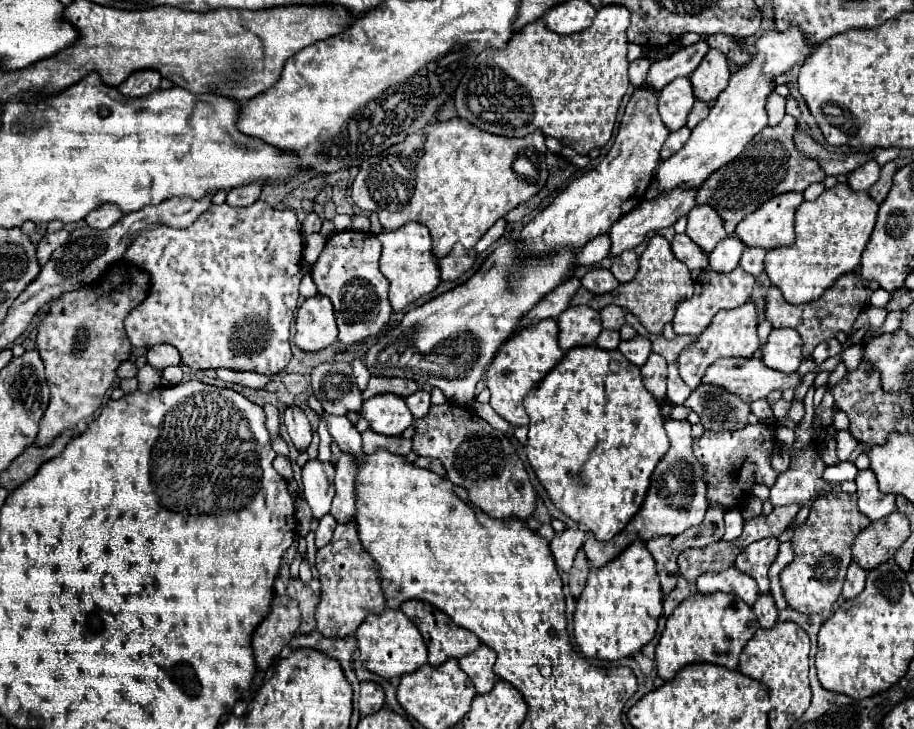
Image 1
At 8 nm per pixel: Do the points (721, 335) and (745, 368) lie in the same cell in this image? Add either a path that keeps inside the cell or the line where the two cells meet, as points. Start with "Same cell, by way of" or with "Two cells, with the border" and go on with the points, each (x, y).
Two cells, with the border (701, 382), (703, 372), (706, 372), (707, 368), (710, 367), (710, 365), (713, 365), (718, 359), (730, 357), (750, 358), (755, 355), (758, 355)

